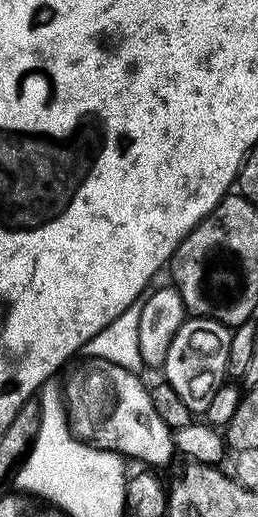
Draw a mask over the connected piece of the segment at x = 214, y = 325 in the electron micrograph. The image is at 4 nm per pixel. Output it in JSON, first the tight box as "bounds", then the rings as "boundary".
{"bounds":[163,317,230,413],"boundary":[[[192,317],[183,322],[166,351],[163,382],[173,387],[191,413],[207,412],[214,393],[225,382],[230,331],[214,319]]]}

